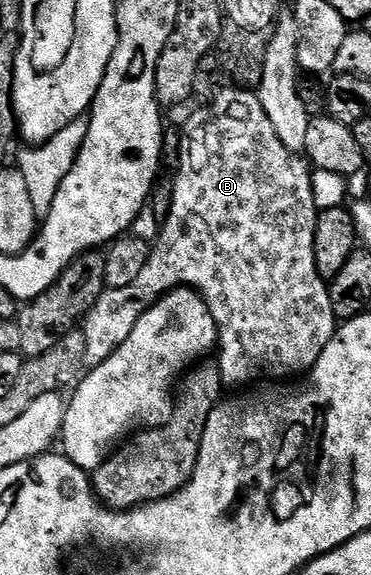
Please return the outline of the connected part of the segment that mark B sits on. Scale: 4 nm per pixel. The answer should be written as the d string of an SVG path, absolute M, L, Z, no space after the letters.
M224 87L223 91L217 94L213 103L196 107L196 112L188 118L187 129L183 132L183 145L179 148L179 173L175 176L172 208L169 210L168 220L158 229L159 241L154 241L148 262L142 267L141 274L129 286L104 290L101 298L97 298L93 310L89 310L86 320L81 325L81 331L85 338L85 358L88 365L94 366L110 358L122 346L125 338L129 338L129 334L133 333L133 326L137 324L143 314L148 312L168 292L172 292L174 288L182 287L194 288L209 306L209 312L213 314L213 322L219 328L217 363L223 372L224 385L251 386L256 382L279 382L284 378L302 377L311 371L317 358L321 358L321 350L325 350L325 346L329 346L337 327L337 321L333 314L333 302L328 281L321 278L321 274L317 270L317 258L313 254L317 209L314 202L313 182L311 181L312 165L300 153L290 152L285 146L285 142L281 142L281 138L277 138L277 130L273 130L273 122L269 122L269 114L265 112L265 106L261 106L258 95L250 87L234 87Z

